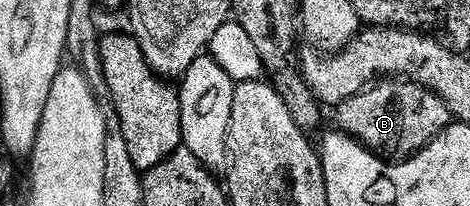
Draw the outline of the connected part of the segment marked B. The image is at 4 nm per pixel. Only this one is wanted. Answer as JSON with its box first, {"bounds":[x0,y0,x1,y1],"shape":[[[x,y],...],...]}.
{"bounds":[334,77,453,161],"shape":[[[388,77],[371,84],[335,108],[334,115],[339,130],[389,161],[415,155],[442,135],[453,122],[448,107],[435,93],[403,77]]]}

